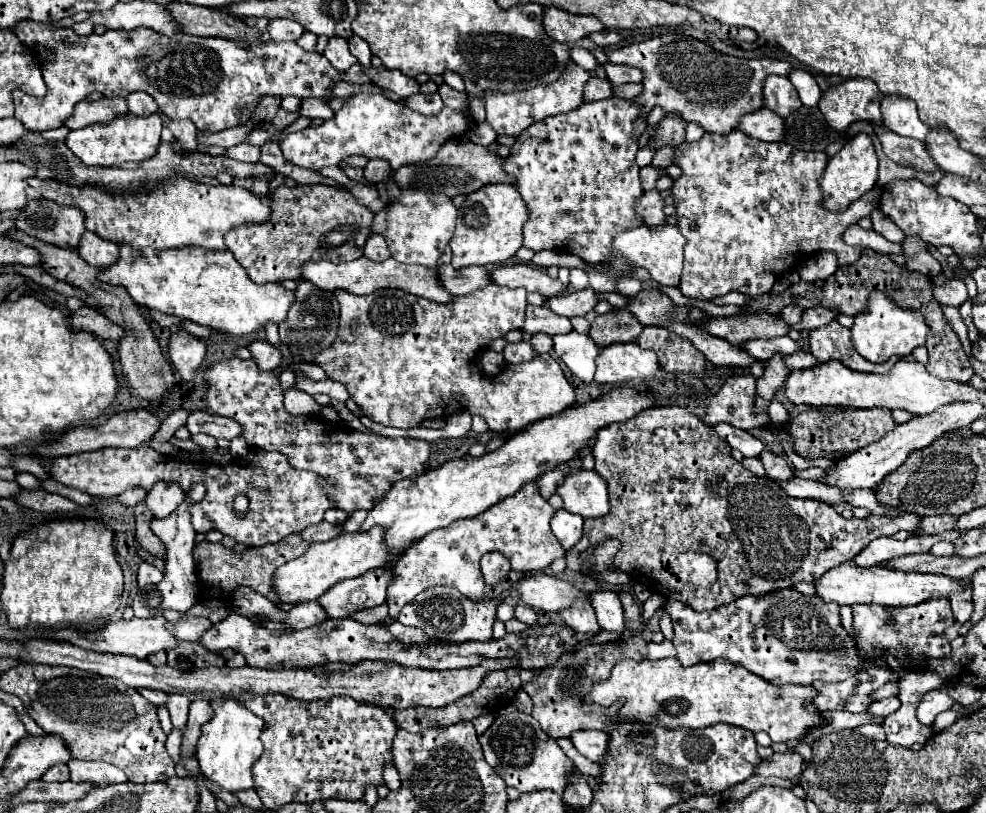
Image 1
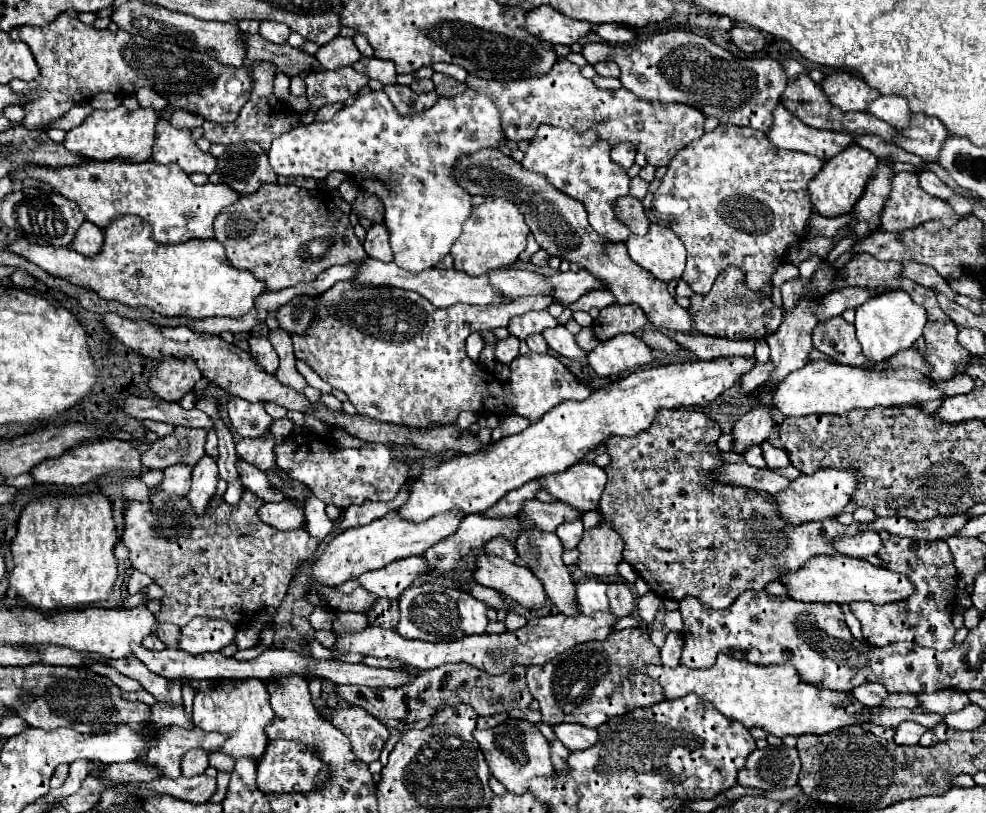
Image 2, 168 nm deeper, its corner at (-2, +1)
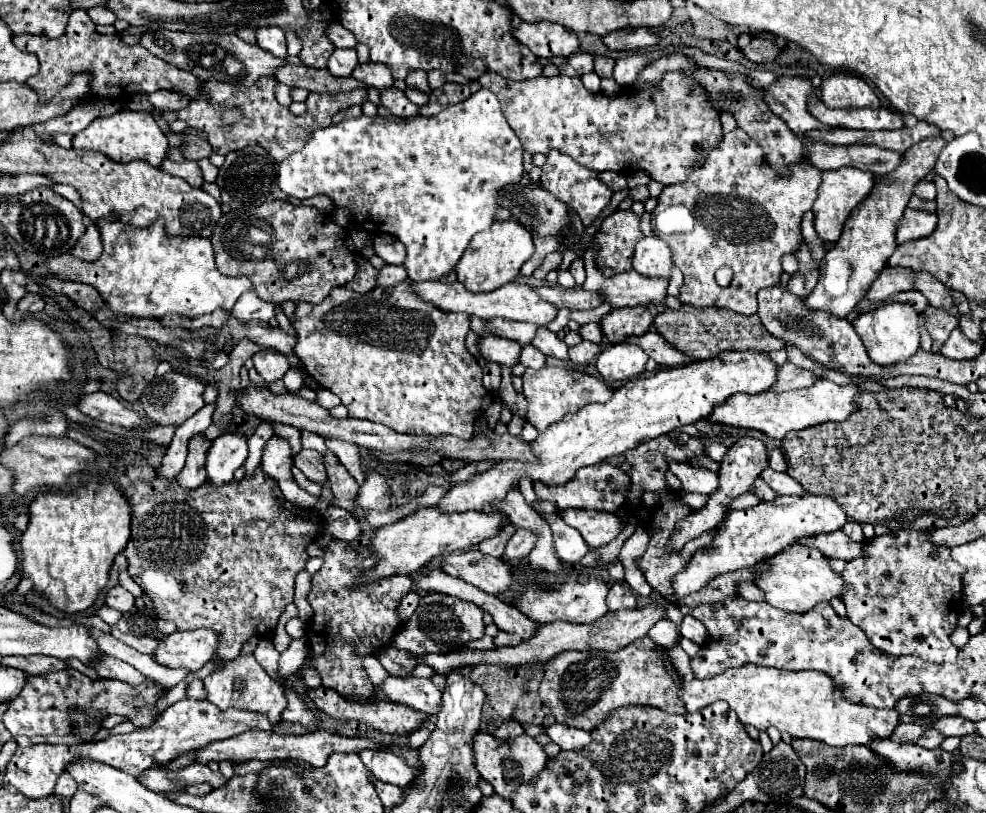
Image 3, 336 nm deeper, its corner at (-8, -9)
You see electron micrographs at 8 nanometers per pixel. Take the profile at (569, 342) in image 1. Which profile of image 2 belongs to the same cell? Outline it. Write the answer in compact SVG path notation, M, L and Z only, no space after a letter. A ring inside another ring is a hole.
M556 326L556 328L548 328L542 332L546 344L550 346L550 350L554 350L560 356L566 356L570 360L576 362L586 362L586 352L582 352L574 340L574 334L570 334L564 326Z

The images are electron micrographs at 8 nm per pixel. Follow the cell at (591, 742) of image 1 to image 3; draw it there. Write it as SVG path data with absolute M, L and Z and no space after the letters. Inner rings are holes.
M552 724L546 728L546 734L552 738L552 742L556 742L562 750L584 750L590 746L592 736L586 730L578 730L578 728L570 728L570 726L562 726L562 724Z

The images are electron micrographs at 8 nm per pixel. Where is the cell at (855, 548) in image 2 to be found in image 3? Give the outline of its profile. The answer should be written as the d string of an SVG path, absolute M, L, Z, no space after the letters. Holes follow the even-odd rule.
M842 530L830 532L830 534L820 534L818 538L804 538L804 546L818 548L822 554L828 558L838 558L838 560L854 560L854 558L864 558L864 542L854 542L848 540L848 536Z

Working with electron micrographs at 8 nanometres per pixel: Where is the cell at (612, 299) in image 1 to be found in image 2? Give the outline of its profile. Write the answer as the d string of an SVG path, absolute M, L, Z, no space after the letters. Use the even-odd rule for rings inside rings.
M598 290L598 292L584 294L580 300L572 302L572 304L562 304L562 306L568 308L568 310L572 310L572 312L576 312L576 310L586 310L586 312L588 312L588 310L592 310L592 308L602 310L602 308L614 304L614 302L616 302L616 300L614 300L614 296L612 296L608 290Z

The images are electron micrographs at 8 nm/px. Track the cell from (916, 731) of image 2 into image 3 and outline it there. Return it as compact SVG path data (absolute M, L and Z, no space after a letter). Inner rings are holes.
M926 730L926 732L916 740L916 744L918 744L918 746L924 746L924 748L938 748L942 740L944 740L944 736L938 734L938 730Z

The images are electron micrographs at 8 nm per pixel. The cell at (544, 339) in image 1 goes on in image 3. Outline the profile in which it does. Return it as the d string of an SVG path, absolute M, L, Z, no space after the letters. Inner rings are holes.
M528 344L528 346L524 346L524 350L522 350L520 362L522 362L526 368L542 368L542 366L546 364L546 354L542 354L538 348L534 348L532 344Z

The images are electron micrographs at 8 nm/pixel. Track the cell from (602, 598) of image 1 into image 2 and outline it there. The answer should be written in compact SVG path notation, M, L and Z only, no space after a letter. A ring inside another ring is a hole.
M582 578L576 582L576 600L580 604L580 612L592 616L598 610L608 610L606 584L598 578Z

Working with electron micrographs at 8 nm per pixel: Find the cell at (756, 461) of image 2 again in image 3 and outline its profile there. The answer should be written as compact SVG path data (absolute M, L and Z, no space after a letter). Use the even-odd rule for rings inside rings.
M770 466L762 470L760 478L762 478L772 490L776 490L778 494L804 494L804 488L802 488L798 482L794 482L788 474L782 474L782 472L772 470Z

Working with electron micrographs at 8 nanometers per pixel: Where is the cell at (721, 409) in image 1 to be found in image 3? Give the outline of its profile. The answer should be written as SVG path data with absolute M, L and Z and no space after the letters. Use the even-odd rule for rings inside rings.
M786 362L784 366L778 368L778 376L776 376L776 382L770 390L774 392L782 392L782 390L794 390L794 388L806 388L814 382L814 374L804 370L804 368L798 368L790 362Z

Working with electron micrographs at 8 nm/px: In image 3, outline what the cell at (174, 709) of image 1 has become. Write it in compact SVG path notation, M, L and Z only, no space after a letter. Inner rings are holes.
M106 656L102 658L102 662L98 662L98 666L94 666L96 672L102 676L102 678L110 678L110 680L120 680L120 682L126 682L130 686L140 686L140 684L156 684L152 682L150 678L142 676L134 666L122 662L122 660L116 660L112 656Z

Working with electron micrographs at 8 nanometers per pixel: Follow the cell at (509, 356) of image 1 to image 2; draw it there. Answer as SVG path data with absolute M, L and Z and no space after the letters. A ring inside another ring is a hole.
M508 336L506 340L496 340L494 354L496 354L498 362L510 364L518 356L518 344L520 344L520 340L514 336Z

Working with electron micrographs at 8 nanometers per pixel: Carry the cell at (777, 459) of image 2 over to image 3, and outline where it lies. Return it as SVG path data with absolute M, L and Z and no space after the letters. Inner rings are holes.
M780 450L770 452L770 468L778 470L778 472L786 472L788 464L786 464L786 458L784 458L784 454Z

